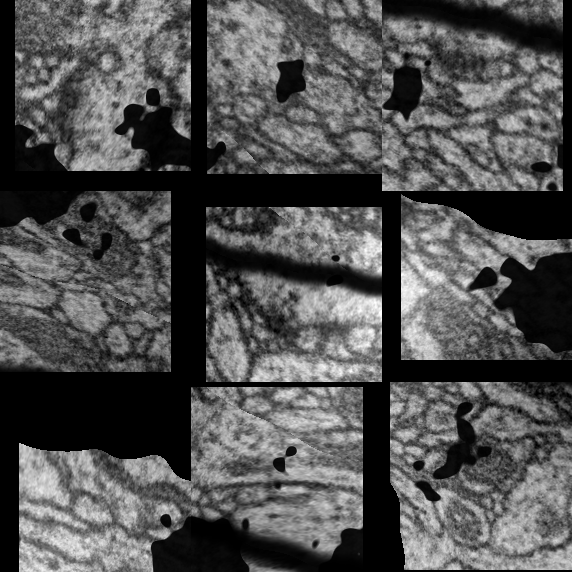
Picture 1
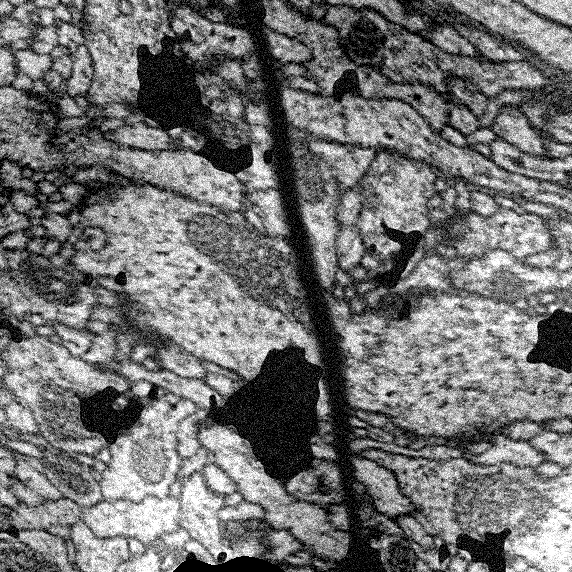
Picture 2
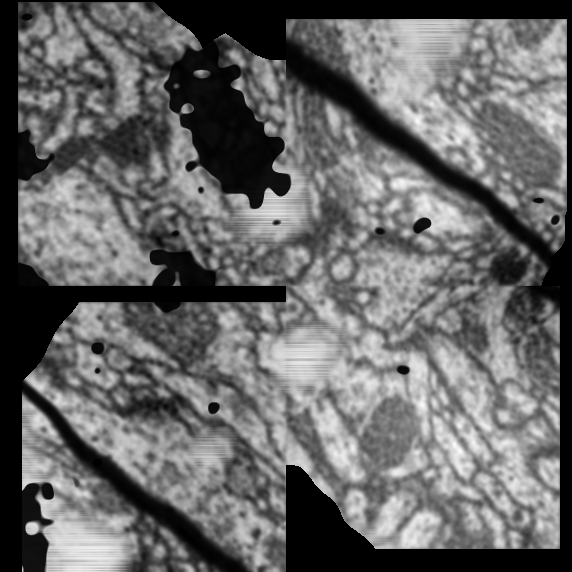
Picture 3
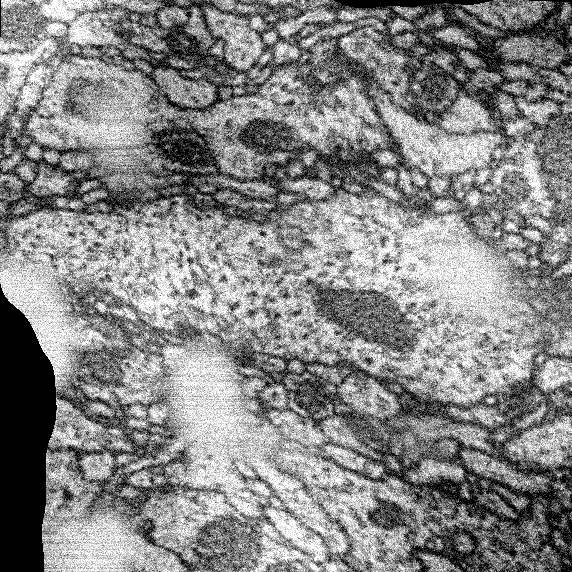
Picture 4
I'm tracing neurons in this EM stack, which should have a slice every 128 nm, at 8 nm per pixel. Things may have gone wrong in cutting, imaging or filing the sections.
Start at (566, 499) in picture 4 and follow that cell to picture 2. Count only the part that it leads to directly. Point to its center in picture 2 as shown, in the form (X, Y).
(64, 64)

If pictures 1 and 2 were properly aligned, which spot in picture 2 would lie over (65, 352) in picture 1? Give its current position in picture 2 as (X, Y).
(270, 284)

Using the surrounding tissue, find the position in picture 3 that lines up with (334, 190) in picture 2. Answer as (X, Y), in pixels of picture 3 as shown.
(470, 302)

